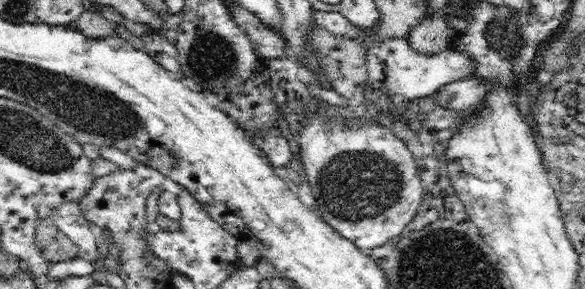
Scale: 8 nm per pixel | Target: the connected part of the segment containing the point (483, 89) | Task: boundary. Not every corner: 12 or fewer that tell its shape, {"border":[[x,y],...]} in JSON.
{"border":[[472,75],[443,85],[436,104],[459,112],[484,101],[492,82]]}

